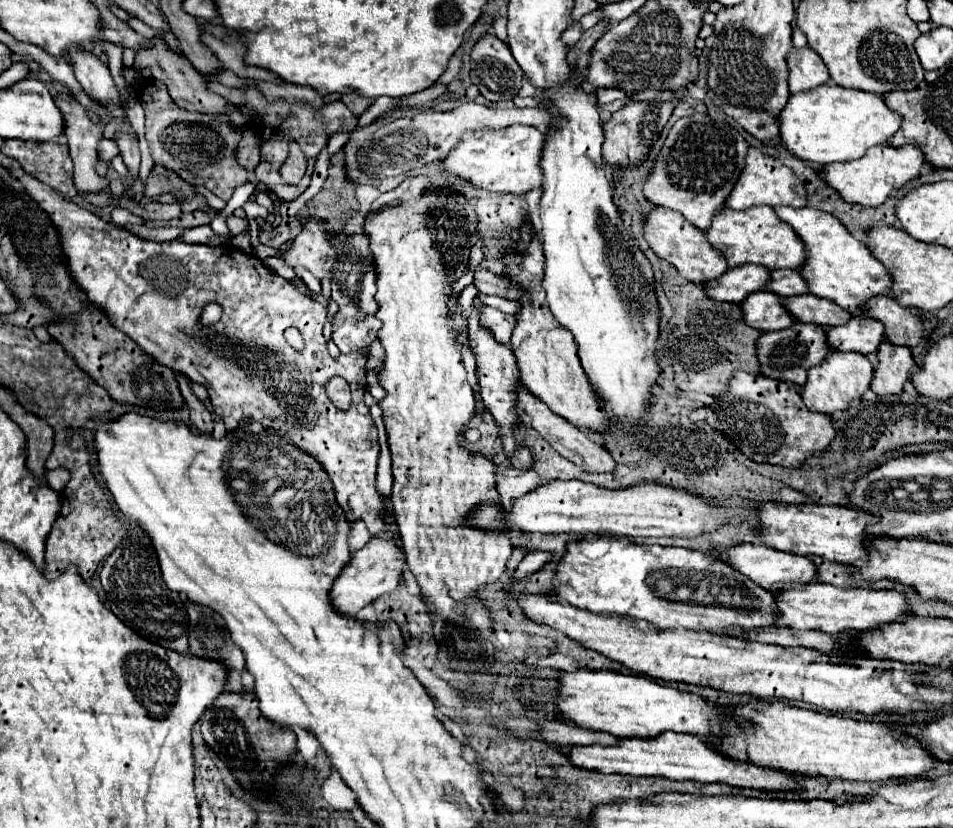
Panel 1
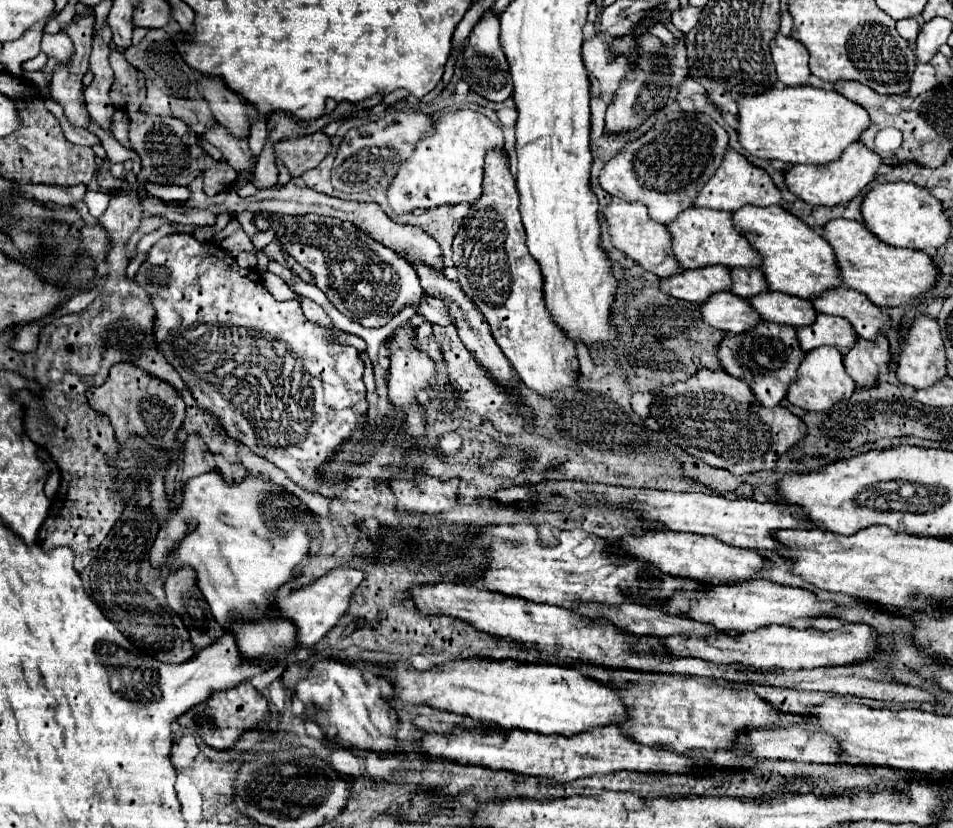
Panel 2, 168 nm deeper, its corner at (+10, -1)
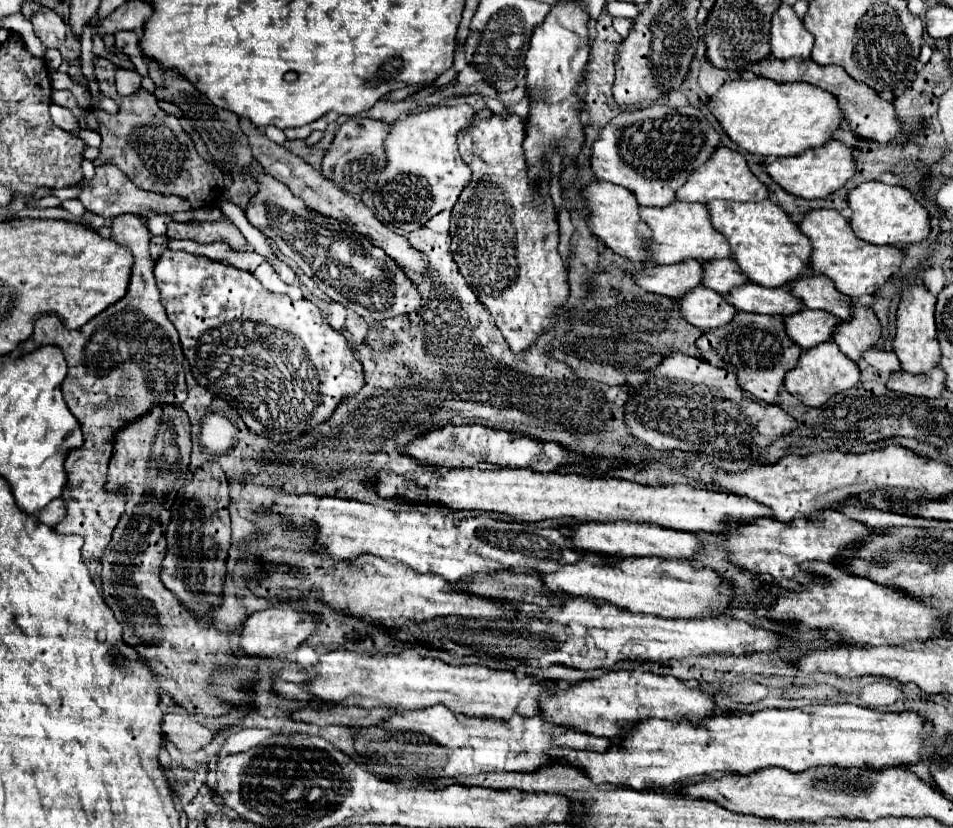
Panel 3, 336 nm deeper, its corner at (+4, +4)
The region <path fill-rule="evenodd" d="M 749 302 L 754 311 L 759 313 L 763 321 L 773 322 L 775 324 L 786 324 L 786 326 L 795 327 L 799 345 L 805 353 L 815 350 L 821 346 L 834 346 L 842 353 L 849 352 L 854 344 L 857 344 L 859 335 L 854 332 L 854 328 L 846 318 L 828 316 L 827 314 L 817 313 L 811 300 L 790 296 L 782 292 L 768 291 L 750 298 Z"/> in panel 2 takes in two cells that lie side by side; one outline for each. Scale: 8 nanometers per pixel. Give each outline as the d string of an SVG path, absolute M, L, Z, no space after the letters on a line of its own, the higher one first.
M768 291L750 298L754 311L759 313L763 321L800 328L814 324L817 310L811 300L790 296L782 292Z
M818 313L817 320L809 326L796 328L799 345L805 353L821 346L834 346L842 353L857 344L859 335L846 318Z

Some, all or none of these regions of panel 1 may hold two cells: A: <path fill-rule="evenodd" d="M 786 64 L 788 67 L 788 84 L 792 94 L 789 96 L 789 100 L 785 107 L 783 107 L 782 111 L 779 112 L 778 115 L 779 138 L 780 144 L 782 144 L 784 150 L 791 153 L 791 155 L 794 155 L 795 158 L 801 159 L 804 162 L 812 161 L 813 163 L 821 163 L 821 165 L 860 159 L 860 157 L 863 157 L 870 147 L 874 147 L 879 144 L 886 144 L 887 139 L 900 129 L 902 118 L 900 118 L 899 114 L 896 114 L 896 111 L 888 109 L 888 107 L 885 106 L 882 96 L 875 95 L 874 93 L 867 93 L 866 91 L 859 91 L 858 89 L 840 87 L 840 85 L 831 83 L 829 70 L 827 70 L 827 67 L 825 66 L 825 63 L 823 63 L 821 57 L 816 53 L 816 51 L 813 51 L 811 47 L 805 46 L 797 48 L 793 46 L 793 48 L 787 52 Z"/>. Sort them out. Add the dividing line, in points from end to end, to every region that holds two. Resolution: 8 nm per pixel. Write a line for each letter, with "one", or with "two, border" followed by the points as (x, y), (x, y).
A: two, border (830, 82), (827, 81), (792, 94)

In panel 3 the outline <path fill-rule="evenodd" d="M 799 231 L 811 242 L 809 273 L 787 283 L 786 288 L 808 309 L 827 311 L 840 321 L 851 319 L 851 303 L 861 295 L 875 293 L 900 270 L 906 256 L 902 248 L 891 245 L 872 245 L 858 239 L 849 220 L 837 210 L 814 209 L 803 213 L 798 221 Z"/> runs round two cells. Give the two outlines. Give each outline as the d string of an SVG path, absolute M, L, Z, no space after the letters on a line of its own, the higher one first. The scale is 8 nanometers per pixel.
M818 208L803 213L798 226L801 234L808 236L811 242L809 273L829 277L835 289L853 301L859 299L861 295L877 292L885 282L900 271L906 256L902 248L891 245L872 245L858 239L852 231L849 220L833 208Z
M808 273L787 283L786 288L808 309L827 311L840 321L851 319L853 300L835 289L829 277Z

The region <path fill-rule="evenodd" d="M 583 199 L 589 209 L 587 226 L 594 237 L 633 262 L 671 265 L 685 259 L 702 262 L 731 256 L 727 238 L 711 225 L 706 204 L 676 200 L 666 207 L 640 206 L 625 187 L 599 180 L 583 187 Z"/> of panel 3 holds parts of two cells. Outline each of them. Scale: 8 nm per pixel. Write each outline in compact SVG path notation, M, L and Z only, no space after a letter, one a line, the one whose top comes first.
M595 180L583 187L583 199L587 201L587 209L589 209L587 226L594 237L598 241L603 241L605 246L616 255L644 264L648 257L647 239L652 232L649 226L639 218L640 205L631 191L623 186Z
M676 200L666 207L640 206L639 218L652 232L647 239L648 257L645 263L671 265L685 259L702 262L731 256L727 238L711 225L706 204Z

